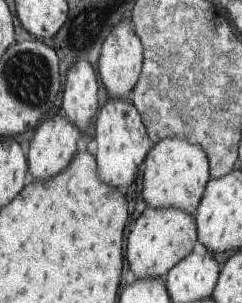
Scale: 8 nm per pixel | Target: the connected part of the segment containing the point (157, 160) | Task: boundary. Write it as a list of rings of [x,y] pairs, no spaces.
[[[167,137],[154,145],[145,166],[142,194],[149,207],[176,208],[196,216],[200,200],[211,182],[211,165],[204,149],[181,137]]]

